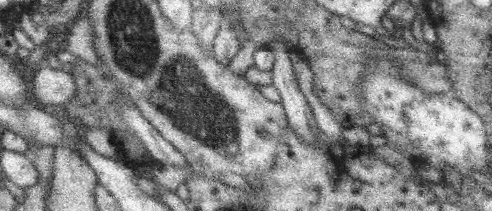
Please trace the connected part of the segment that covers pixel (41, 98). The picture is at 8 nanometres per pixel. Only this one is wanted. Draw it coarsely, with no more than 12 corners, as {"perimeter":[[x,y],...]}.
{"perimeter":[[44,65],[34,74],[35,104],[60,108],[76,94],[66,69]]}

